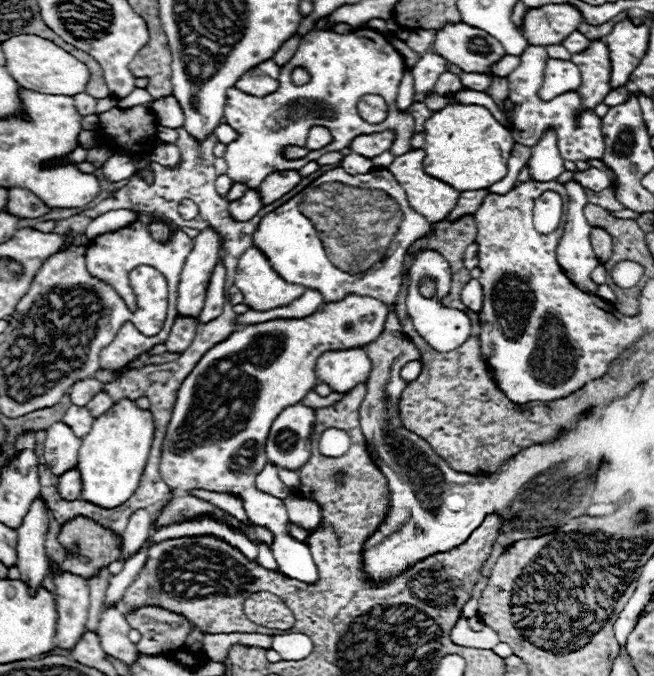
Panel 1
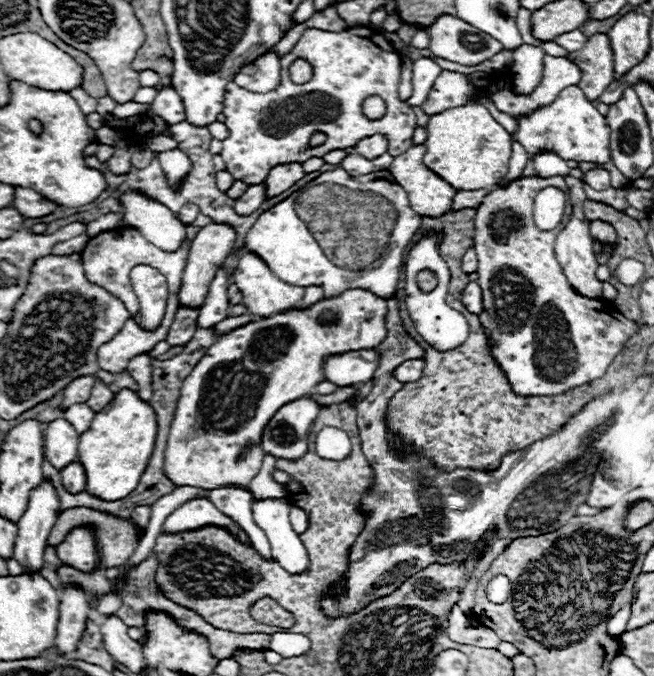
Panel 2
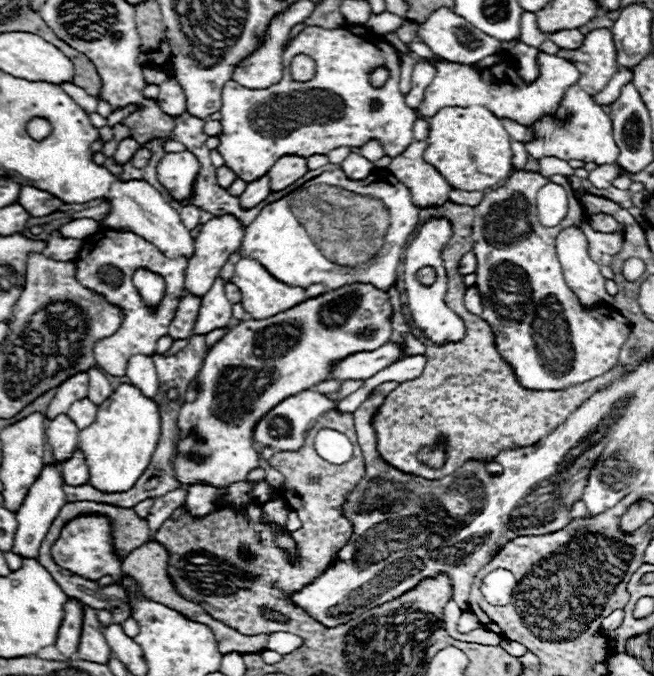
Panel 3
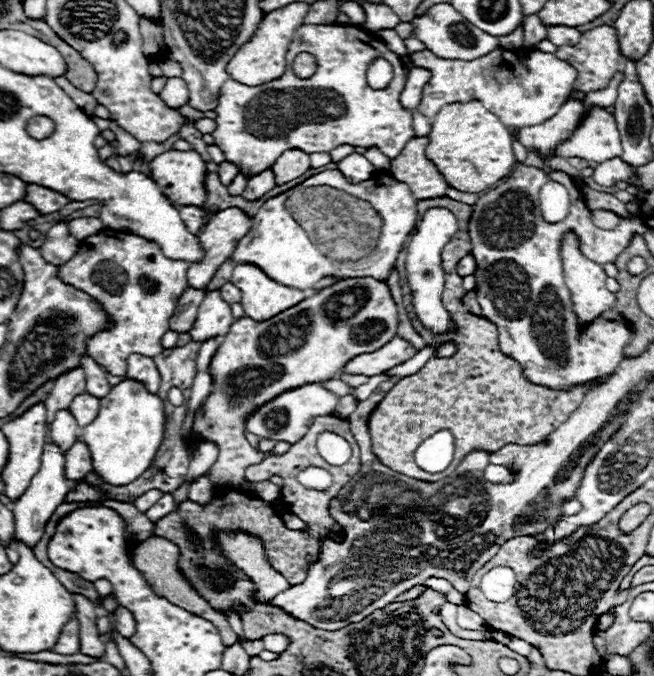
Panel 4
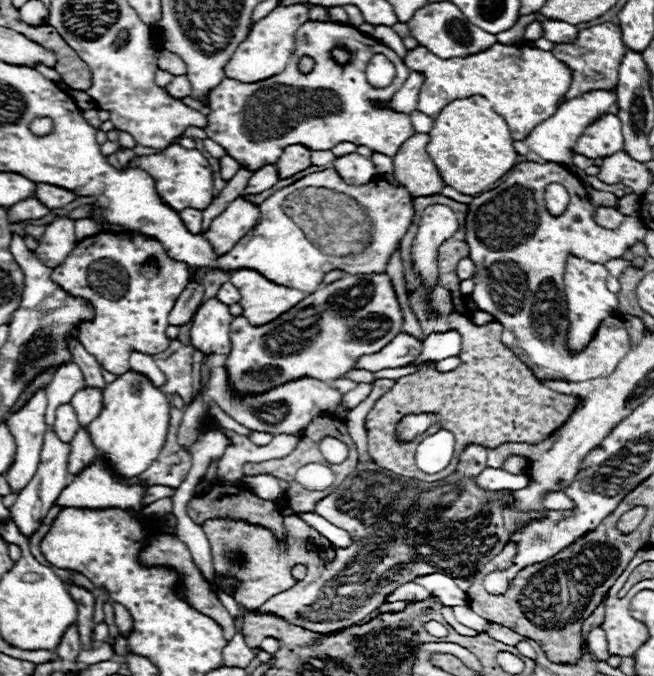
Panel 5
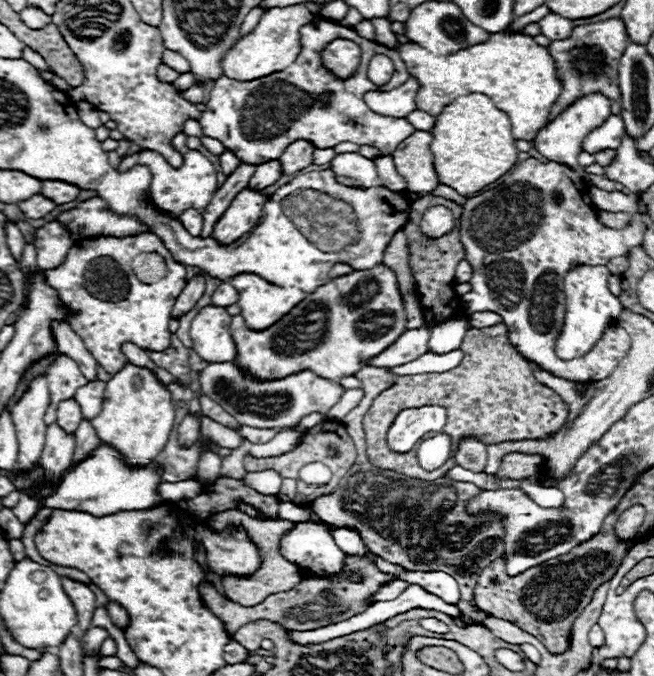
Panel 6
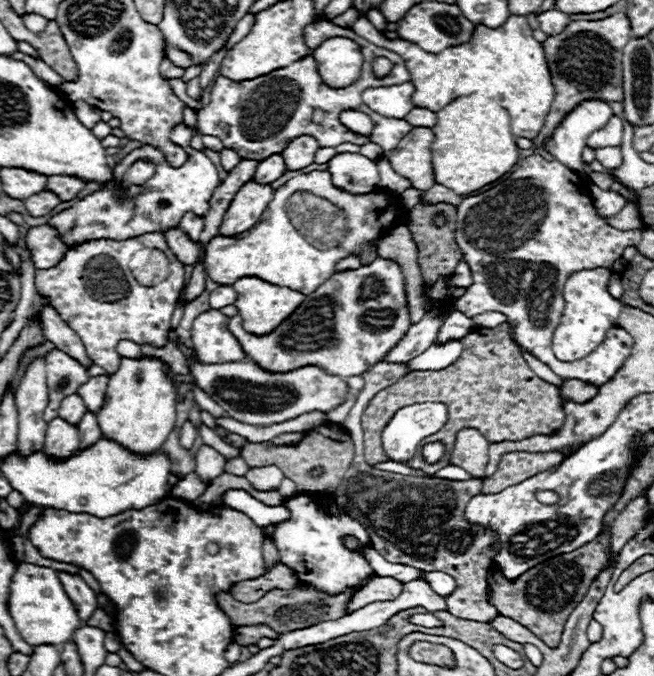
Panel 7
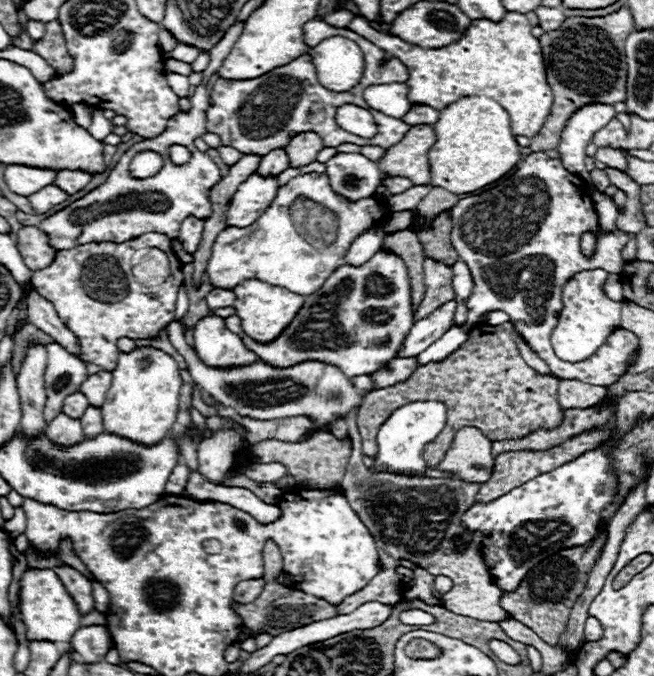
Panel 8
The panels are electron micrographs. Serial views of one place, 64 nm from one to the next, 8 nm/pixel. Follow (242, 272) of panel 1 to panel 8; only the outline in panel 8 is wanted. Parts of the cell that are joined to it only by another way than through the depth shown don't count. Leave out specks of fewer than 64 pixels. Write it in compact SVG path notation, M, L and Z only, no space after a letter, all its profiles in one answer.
M248 280L240 286L236 286L234 292L236 292L234 310L236 310L236 316L240 316L240 320L242 320L240 326L244 328L246 336L250 336L252 340L256 340L260 344L270 344L272 340L276 340L286 330L286 326L294 320L296 312L302 308L302 304L306 300L300 294L294 294L286 288L272 286L272 284L260 282L260 280Z

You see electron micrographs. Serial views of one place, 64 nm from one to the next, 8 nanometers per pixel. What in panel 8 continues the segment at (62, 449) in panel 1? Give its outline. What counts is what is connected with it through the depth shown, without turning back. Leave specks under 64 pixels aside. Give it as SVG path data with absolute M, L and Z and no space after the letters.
M78 390L78 392L70 394L70 396L64 400L62 412L68 412L68 416L82 416L86 408L88 408L88 398Z

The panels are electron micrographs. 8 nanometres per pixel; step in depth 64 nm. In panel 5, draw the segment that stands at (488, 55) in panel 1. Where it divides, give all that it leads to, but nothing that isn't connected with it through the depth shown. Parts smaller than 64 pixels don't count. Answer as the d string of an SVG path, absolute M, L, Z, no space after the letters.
M432 2L416 10L416 14L406 22L410 28L410 36L424 48L428 48L432 54L440 58L454 58L454 56L466 56L478 50L484 50L496 42L494 34L484 32L482 28L476 28L466 20L466 16L452 4L452 2Z

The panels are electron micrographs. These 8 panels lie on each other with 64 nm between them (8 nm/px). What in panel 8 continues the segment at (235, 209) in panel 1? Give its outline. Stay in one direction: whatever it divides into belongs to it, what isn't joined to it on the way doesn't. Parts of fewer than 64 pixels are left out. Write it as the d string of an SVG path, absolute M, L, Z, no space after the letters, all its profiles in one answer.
M276 148L276 150L268 152L268 154L260 160L258 172L260 172L260 174L280 174L280 172L284 172L288 166L290 166L290 158L288 158L286 150L284 150L284 148Z

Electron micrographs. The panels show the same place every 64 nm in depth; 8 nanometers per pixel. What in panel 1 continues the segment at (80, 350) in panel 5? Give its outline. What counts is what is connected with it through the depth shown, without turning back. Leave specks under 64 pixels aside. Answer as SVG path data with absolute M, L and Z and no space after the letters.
M98 392L98 394L86 404L86 408L92 412L92 416L102 416L102 412L106 412L112 404L114 404L114 400L108 396L108 392Z

